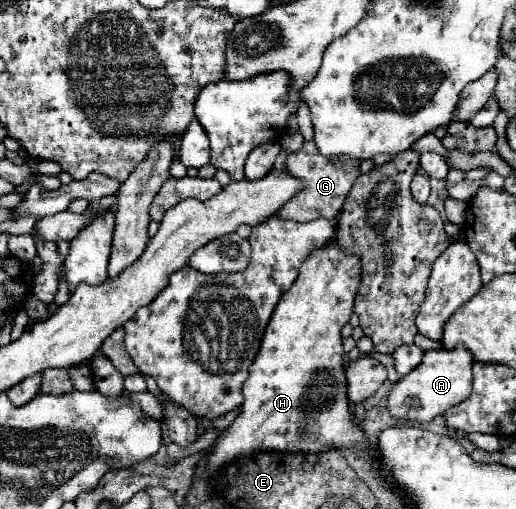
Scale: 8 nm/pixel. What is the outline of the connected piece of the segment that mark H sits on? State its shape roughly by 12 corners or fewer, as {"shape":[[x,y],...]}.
{"shape":[[331,238],[279,300],[211,466],[367,450],[341,328],[361,284]]}

